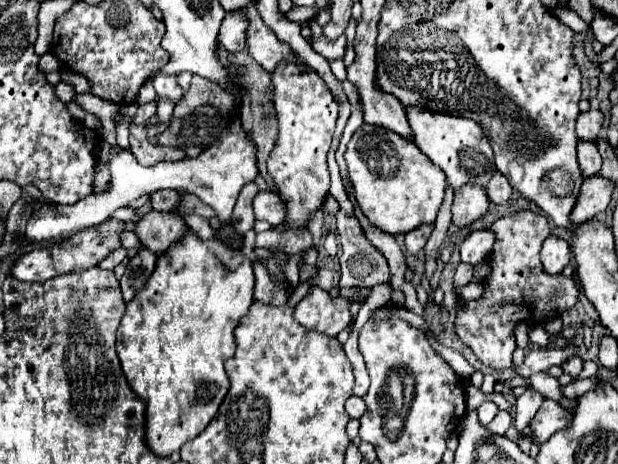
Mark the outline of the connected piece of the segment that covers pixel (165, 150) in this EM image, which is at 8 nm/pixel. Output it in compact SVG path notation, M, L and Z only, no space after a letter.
M130 123L130 151L134 153L134 157L138 157L140 165L150 167L152 163L160 163L160 161L178 161L184 159L186 153L182 153L180 149L172 149L172 147L162 147L162 145L152 145L146 137L146 131L142 125L134 125Z

